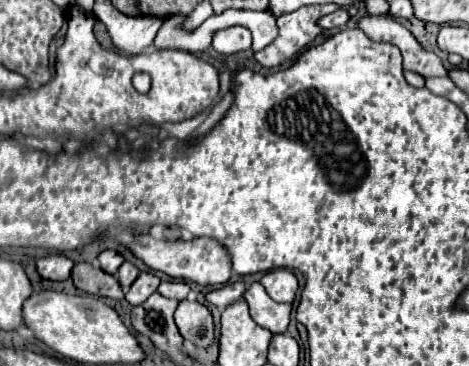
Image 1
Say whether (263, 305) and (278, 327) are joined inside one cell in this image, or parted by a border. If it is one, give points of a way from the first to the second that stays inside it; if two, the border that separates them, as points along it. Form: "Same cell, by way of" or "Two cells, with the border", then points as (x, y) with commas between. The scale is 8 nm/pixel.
Same cell, by way of (257, 308)

